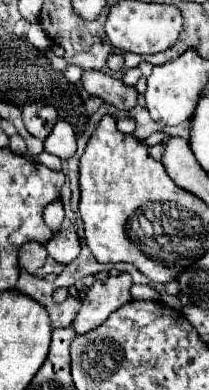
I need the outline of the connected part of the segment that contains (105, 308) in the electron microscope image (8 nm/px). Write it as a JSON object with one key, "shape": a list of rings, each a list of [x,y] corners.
{"shape":[[[127,272],[119,276],[109,276],[105,280],[95,280],[87,296],[83,298],[83,304],[77,316],[71,322],[71,328],[75,330],[75,334],[87,334],[99,328],[109,318],[111,312],[115,312],[119,306],[129,302],[131,284],[133,282]]]}

